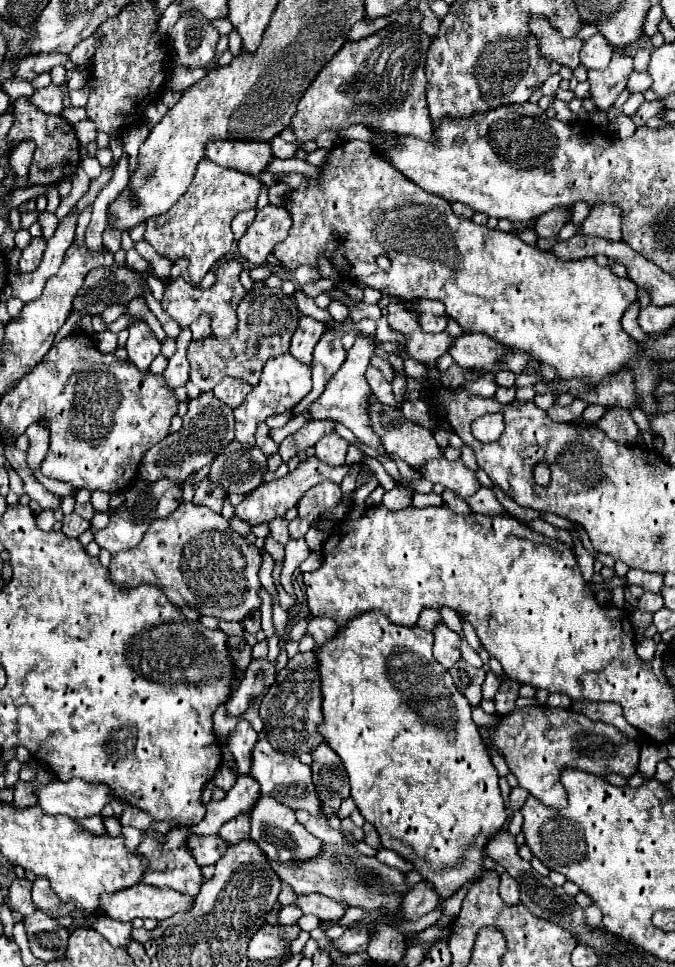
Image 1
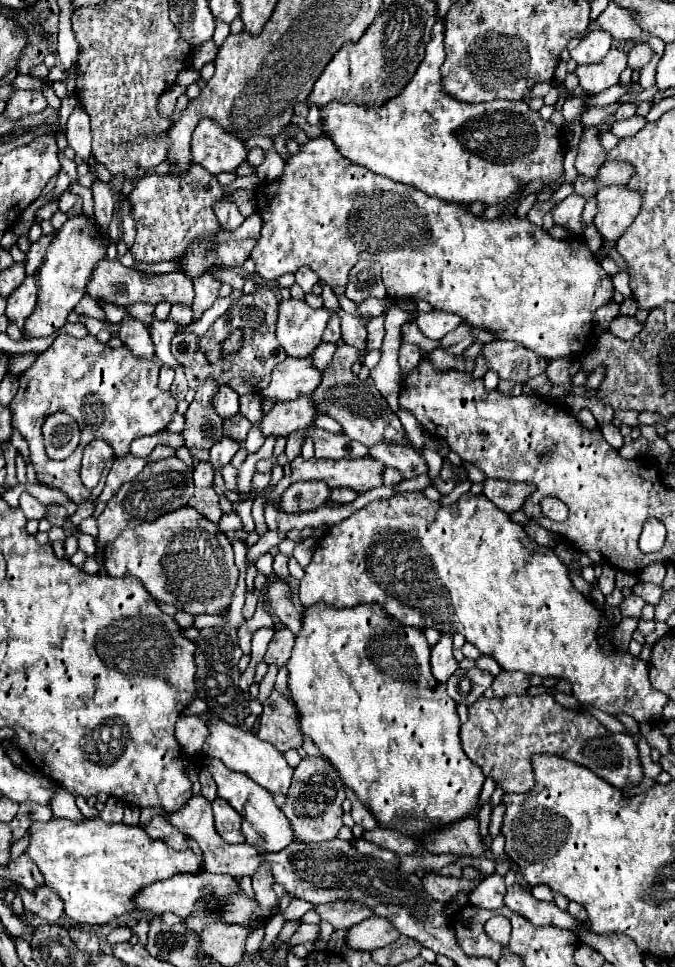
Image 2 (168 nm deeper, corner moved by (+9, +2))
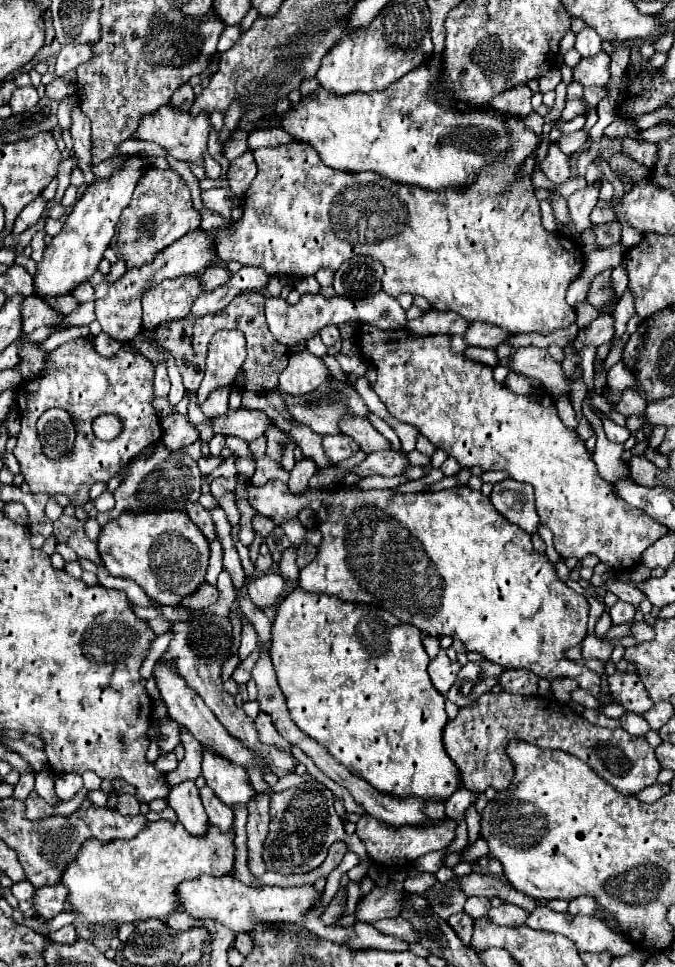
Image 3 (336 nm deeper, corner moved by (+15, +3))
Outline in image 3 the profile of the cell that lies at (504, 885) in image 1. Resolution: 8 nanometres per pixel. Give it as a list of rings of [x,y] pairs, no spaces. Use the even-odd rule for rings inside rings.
[[[469,897],[465,903],[465,913],[469,913],[473,919],[485,917],[489,909],[491,909],[491,901],[485,897]]]

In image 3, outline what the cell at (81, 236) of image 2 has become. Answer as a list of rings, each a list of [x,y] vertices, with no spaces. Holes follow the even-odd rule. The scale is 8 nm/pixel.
[[[131,155],[123,167],[113,169],[109,177],[97,179],[97,183],[85,189],[83,197],[75,203],[71,215],[67,215],[61,233],[53,237],[51,245],[45,249],[45,259],[37,265],[35,291],[41,299],[55,299],[71,293],[81,281],[87,281],[87,277],[97,271],[97,265],[115,235],[121,211],[127,207],[133,189],[137,187],[141,175],[145,175],[145,171],[153,165],[153,161],[155,157]]]

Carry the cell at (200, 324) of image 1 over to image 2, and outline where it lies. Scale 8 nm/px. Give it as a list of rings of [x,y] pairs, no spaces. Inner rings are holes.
[[[203,274],[203,276],[197,276],[193,280],[193,286],[195,286],[195,300],[193,300],[193,306],[191,310],[195,312],[195,322],[203,316],[203,312],[207,308],[213,306],[215,298],[219,296],[219,280],[215,280],[211,274]]]

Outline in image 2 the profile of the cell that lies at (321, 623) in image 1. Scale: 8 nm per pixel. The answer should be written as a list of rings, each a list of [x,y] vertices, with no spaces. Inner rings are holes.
[[[271,582],[267,588],[267,600],[271,604],[271,610],[291,632],[297,634],[303,626],[303,616],[293,606],[290,595],[290,587],[283,582]]]

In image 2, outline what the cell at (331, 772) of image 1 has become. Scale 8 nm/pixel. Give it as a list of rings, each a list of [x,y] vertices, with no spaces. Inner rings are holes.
[[[305,756],[293,774],[293,784],[287,794],[287,802],[281,808],[289,818],[295,838],[303,842],[323,842],[333,840],[343,826],[341,804],[345,800],[345,786],[331,762],[323,756]]]

